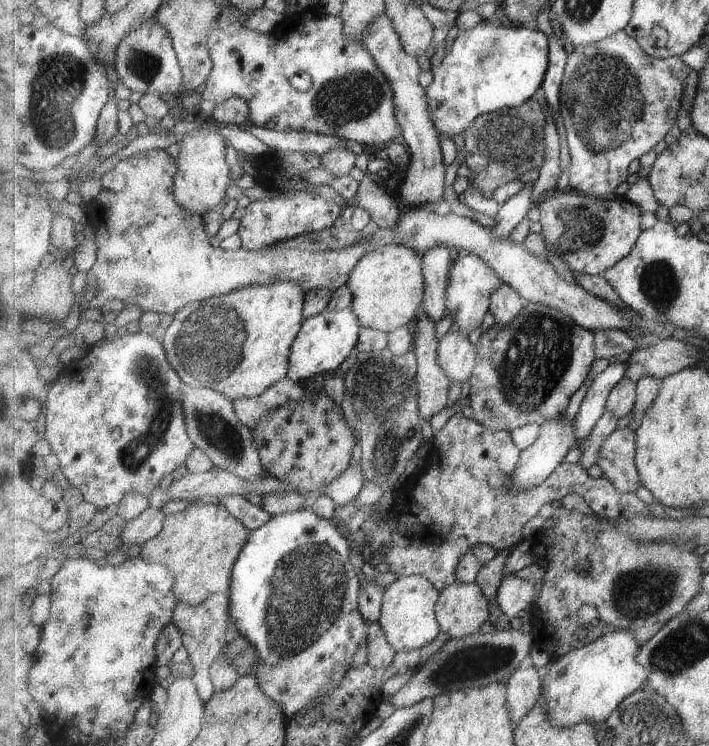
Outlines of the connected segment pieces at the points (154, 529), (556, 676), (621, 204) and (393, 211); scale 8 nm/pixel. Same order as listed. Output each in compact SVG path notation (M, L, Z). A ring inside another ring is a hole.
M150 506L135 520L128 522L128 525L122 530L121 542L141 548L163 530L165 517L166 515L161 510Z
M618 630L550 660L543 680L546 711L556 727L571 729L587 721L598 727L607 722L625 698L647 687L647 672L638 663L641 644L629 631Z
M575 189L557 190L543 198L539 208L542 236L550 247L548 255L556 255L573 273L597 275L606 273L634 249L641 230L640 206L627 198L599 200Z
M367 171L360 182L360 190L353 199L353 205L371 213L372 220L380 227L394 227L401 218L403 205L393 199L377 182L371 180Z

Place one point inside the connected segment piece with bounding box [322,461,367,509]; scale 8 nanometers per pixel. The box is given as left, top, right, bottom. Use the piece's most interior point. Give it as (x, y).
(343, 490)

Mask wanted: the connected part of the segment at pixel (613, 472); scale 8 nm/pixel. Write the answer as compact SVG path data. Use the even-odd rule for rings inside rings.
M629 426L616 430L602 446L598 466L603 476L623 493L639 490L641 477L636 465L636 432Z

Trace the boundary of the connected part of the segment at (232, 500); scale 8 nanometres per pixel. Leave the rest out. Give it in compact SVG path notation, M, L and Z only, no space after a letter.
M229 495L220 499L219 502L223 503L227 510L230 510L230 513L250 531L260 529L273 517L261 505L249 502L243 495Z

